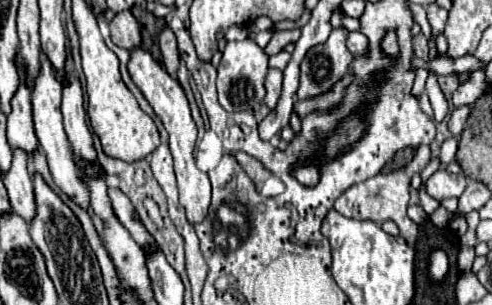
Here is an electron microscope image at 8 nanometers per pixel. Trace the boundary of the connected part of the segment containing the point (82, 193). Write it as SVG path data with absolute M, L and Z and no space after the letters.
M42 57L42 71L34 83L32 89L32 107L34 107L34 127L36 127L36 137L38 143L42 147L42 151L46 153L48 159L48 167L52 173L54 183L82 209L90 209L90 191L86 187L86 181L82 179L78 167L74 167L74 157L70 155L70 143L66 139L66 131L62 127L62 113L60 113L60 103L62 103L62 85L58 83L56 75L54 75L54 67L50 65L50 61L46 57Z

